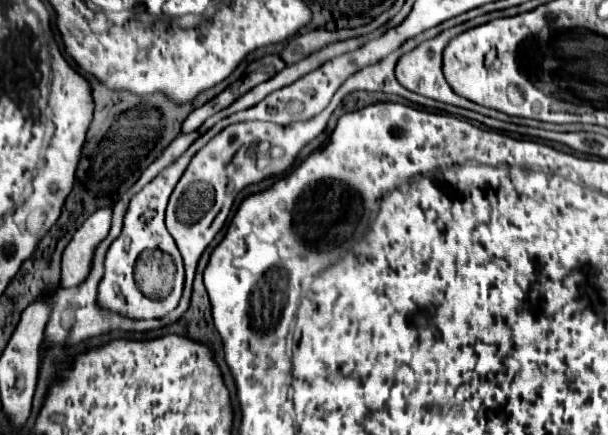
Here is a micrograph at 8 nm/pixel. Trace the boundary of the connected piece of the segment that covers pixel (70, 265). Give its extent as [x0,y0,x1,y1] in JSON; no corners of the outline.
[61,208,113,286]

